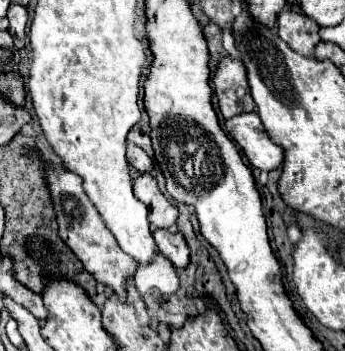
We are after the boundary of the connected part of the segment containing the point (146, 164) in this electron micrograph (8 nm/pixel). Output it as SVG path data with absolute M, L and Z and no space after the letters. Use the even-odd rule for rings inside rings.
M127 143L127 161L129 161L139 173L149 171L151 165L153 165L151 157L149 157L141 147L137 147L135 143Z

